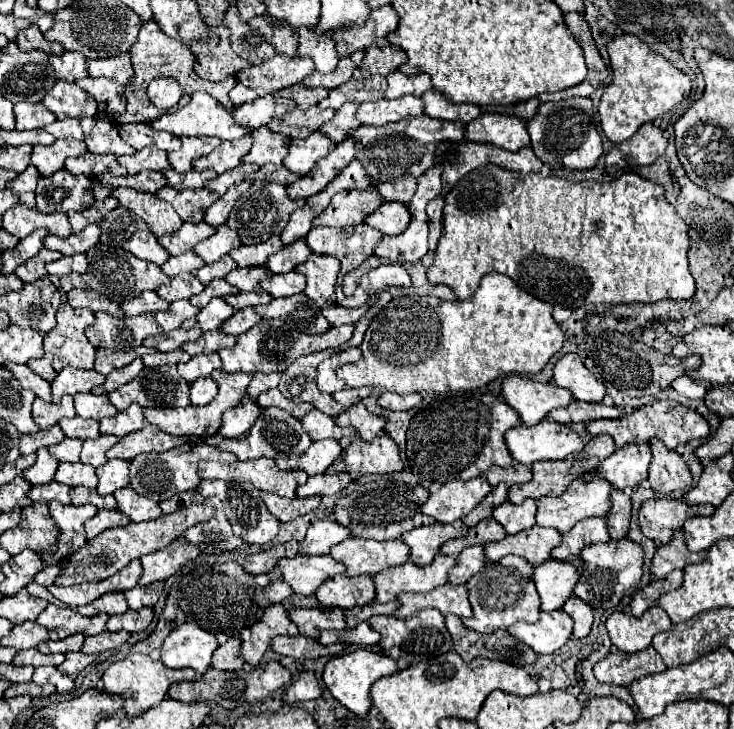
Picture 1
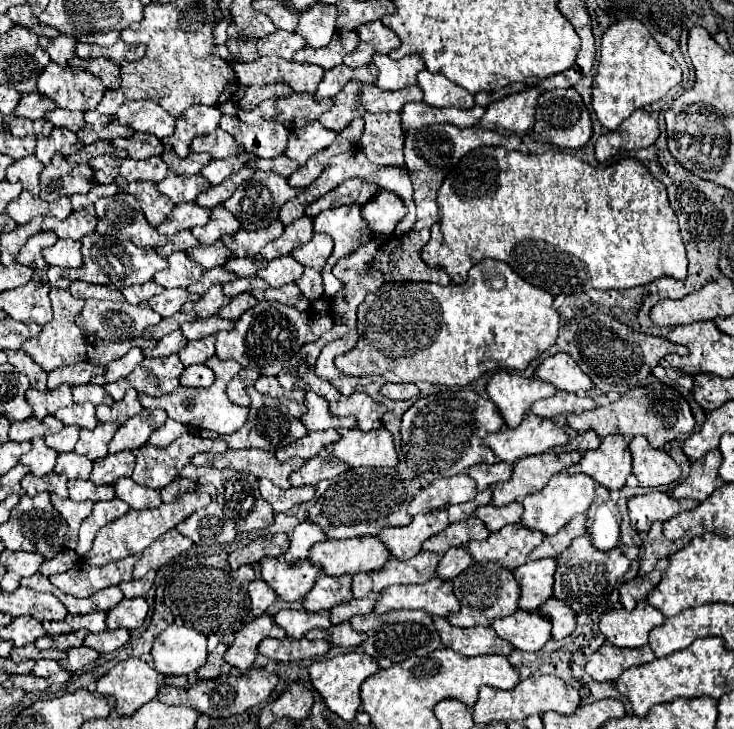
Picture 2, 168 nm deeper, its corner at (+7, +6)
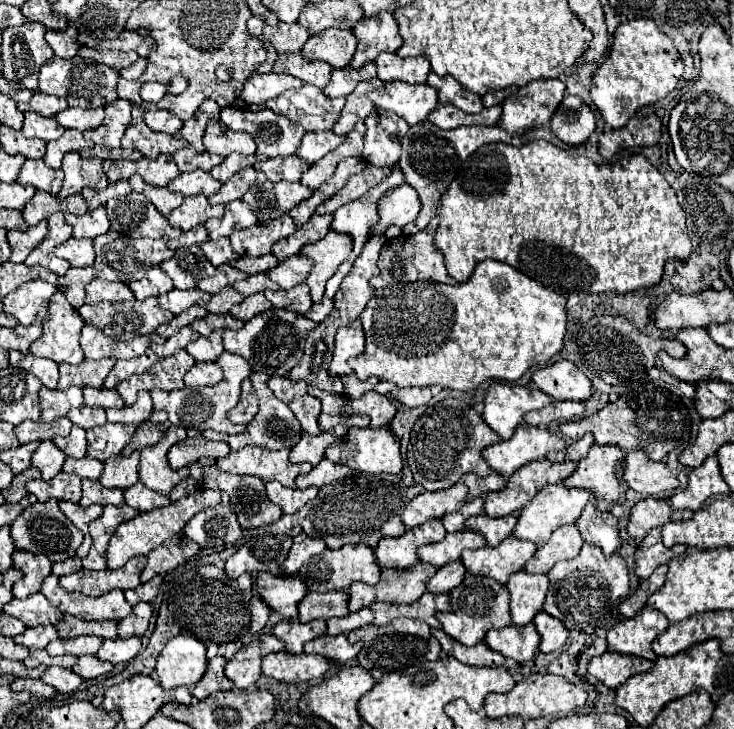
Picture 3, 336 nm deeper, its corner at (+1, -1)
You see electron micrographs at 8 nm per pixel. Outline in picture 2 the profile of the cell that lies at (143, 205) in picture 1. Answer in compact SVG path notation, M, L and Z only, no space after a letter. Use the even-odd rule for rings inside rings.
M136 181L136 183L120 183L120 185L126 187L126 193L132 193L138 199L138 203L140 203L140 207L142 207L142 211L144 211L144 215L152 227L158 227L160 223L166 221L174 203L168 197L164 197L156 189L154 183Z

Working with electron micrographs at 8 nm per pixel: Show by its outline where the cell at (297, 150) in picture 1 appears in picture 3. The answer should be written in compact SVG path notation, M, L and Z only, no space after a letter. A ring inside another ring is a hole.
M306 132L302 138L302 144L298 146L296 156L306 160L308 164L314 164L328 152L332 152L336 146L344 142L344 136L338 136L334 132Z

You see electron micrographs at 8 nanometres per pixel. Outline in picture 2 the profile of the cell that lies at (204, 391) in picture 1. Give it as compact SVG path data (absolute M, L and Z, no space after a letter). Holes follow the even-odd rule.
M192 365L186 367L182 377L180 377L180 385L182 387L210 387L214 383L214 373L212 369L208 369L206 365Z

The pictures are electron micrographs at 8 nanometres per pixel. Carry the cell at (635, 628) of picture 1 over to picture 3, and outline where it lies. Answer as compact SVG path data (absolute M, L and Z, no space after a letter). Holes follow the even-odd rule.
M644 606L634 618L624 620L608 630L608 646L620 654L632 654L646 660L656 660L652 640L668 628L668 618L650 606Z

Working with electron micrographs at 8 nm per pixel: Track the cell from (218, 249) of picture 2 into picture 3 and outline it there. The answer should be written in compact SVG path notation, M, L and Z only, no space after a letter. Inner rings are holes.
M222 238L222 240L206 240L206 242L202 244L202 250L204 250L206 258L208 258L214 266L228 264L228 262L232 262L234 258L238 258L238 254L232 250L228 238Z

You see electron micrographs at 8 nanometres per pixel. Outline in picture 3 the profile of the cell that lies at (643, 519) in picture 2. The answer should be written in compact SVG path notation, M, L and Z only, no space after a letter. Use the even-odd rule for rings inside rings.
M646 498L642 502L638 502L636 506L632 506L630 510L630 522L628 522L628 534L640 542L650 528L660 528L668 522L678 522L678 520L686 520L690 518L692 512L690 510L674 510L670 506L668 500L654 500L654 498Z

